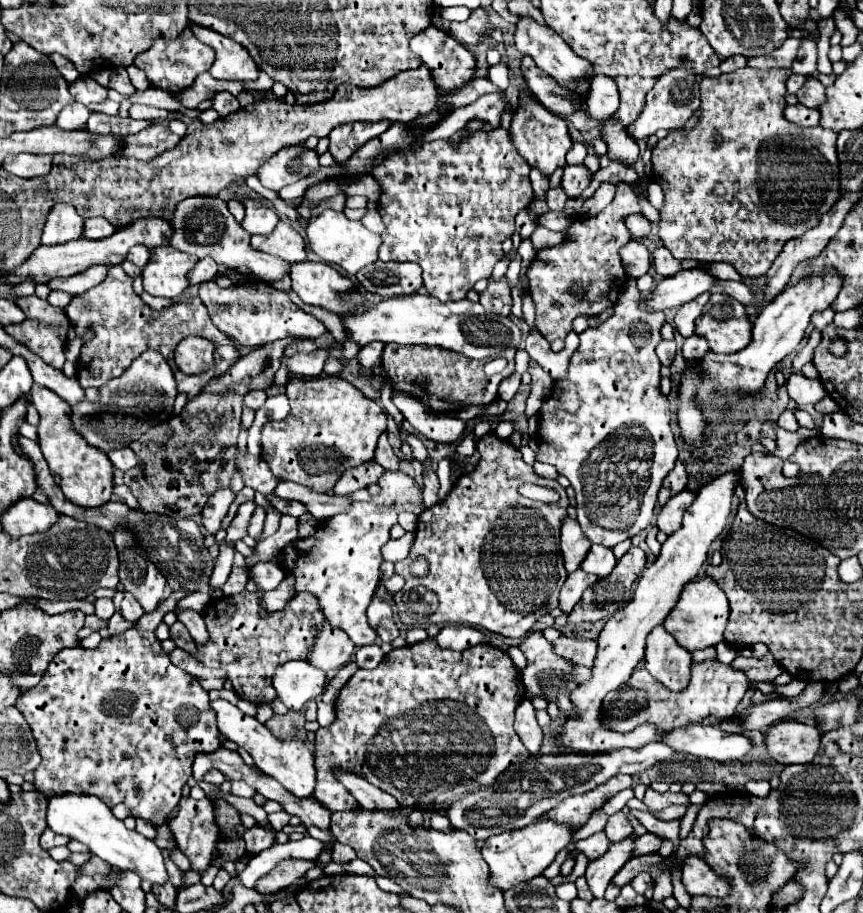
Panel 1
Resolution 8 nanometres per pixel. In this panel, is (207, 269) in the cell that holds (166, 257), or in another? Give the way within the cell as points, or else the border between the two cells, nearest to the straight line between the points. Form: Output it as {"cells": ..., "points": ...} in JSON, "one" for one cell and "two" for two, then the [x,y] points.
{"cells":"two","points":[[188,286],[187,273],[191,269],[193,269],[193,267],[195,267],[195,265],[198,264],[200,260]]}

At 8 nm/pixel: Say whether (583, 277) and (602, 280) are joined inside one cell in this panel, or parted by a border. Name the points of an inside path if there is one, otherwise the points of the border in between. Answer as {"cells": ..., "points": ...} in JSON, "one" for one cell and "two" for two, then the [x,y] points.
{"cells":"one","points":[[595,274]]}

